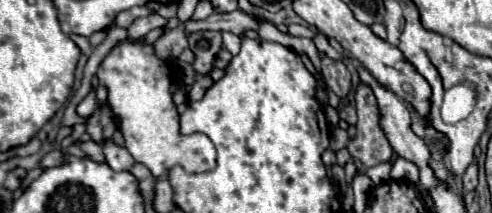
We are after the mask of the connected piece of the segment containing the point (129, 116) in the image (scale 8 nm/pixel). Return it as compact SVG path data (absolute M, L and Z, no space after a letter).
M130 37L120 41L102 59L96 75L108 91L108 107L124 135L124 147L136 163L150 169L154 179L168 177L174 165L180 165L186 173L204 173L216 167L216 149L204 133L180 133L180 117L170 91L172 67L156 57L152 45L134 43Z

